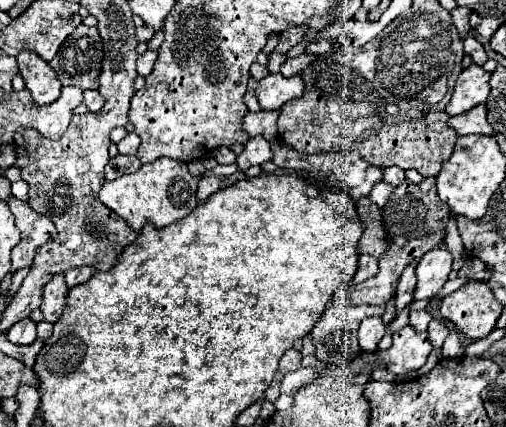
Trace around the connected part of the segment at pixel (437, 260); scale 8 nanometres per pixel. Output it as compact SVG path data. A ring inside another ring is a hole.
M446 245L434 247L430 253L426 253L416 269L418 285L414 291L414 299L434 297L448 281L450 271L452 271L452 255L446 249Z

